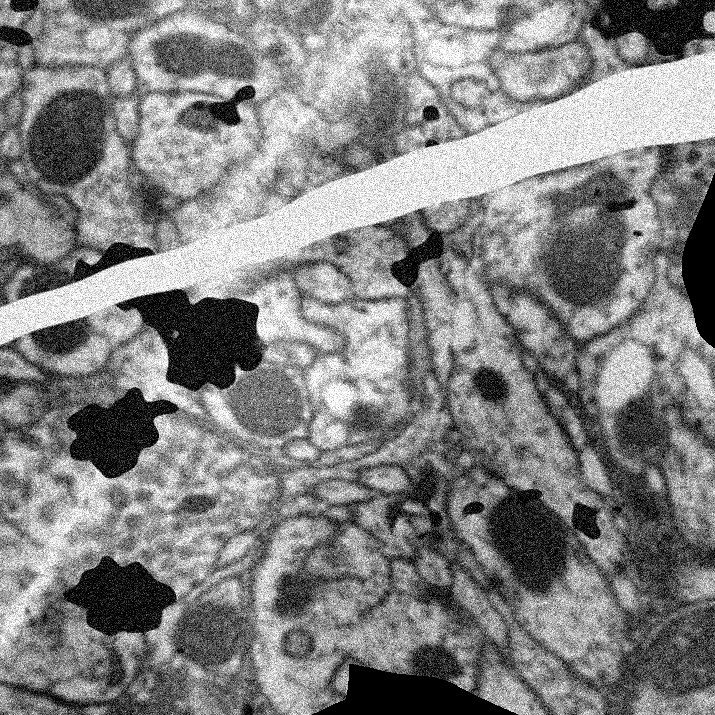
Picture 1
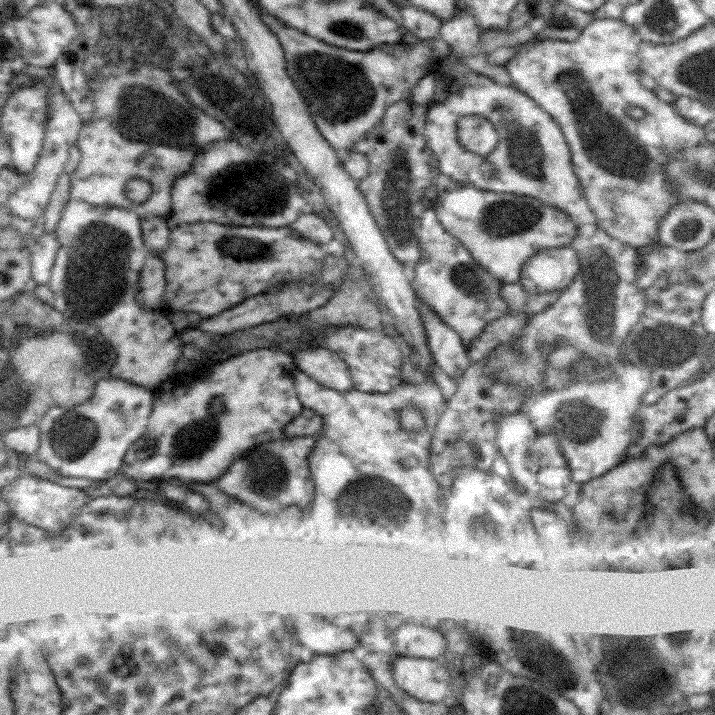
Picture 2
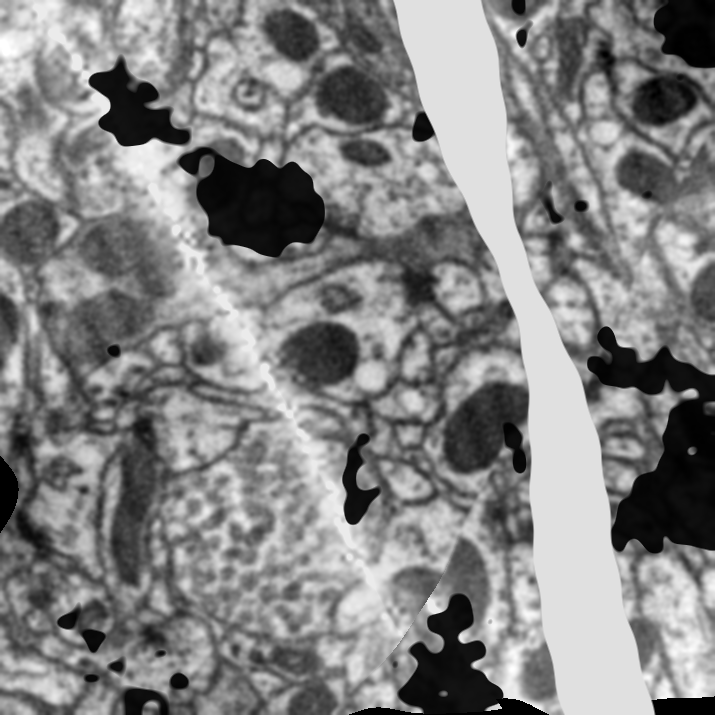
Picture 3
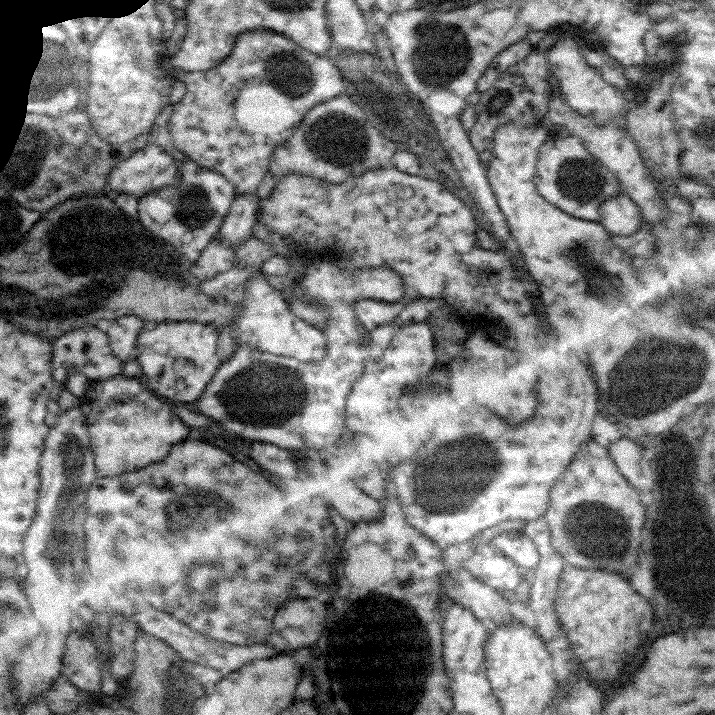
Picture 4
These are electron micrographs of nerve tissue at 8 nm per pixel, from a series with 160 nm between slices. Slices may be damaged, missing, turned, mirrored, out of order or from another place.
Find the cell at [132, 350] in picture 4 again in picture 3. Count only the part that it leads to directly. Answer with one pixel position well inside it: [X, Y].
[165, 346]

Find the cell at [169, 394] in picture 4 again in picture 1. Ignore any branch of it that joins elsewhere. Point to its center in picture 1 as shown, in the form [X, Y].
[73, 334]

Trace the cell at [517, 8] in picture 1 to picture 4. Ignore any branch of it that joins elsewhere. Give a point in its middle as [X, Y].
[568, 175]

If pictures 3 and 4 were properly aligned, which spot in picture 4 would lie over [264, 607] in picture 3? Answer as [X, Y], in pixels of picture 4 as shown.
[208, 601]

